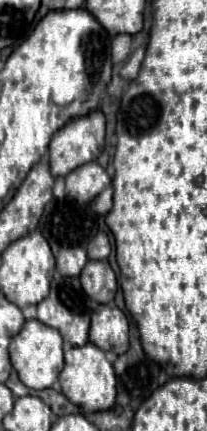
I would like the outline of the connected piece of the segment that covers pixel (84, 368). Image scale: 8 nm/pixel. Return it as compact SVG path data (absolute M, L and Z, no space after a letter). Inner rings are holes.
M87 343L83 347L67 347L65 351L65 365L59 373L59 383L63 395L75 403L83 413L95 413L95 411L107 411L115 403L115 373L113 365L107 361L106 353L93 343Z

